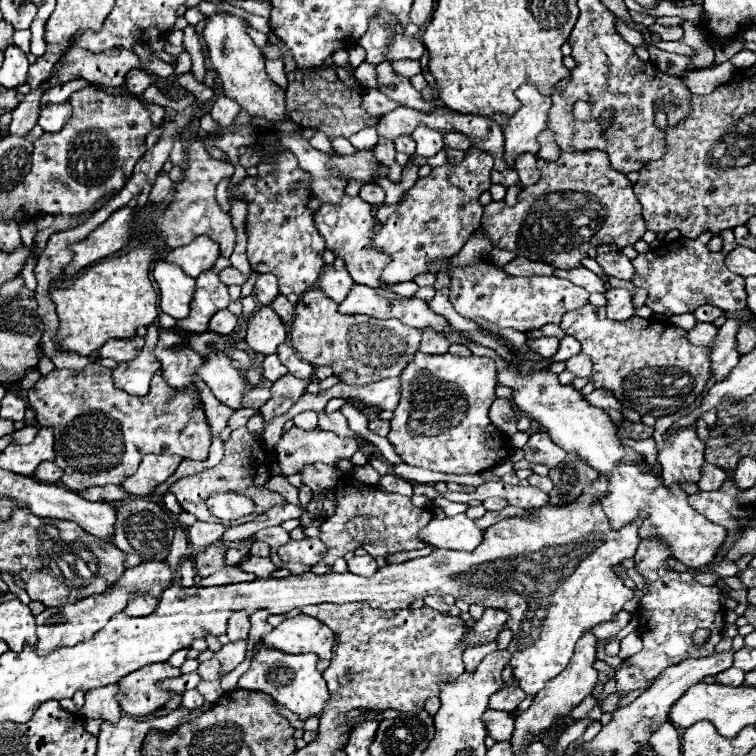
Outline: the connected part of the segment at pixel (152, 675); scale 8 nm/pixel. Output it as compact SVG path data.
M149 664L139 668L139 672L131 672L131 676L123 676L119 680L119 706L125 714L145 718L151 716L157 708L161 708L169 698L171 692L165 692L157 686L159 680L165 676L179 676L179 668L163 664Z

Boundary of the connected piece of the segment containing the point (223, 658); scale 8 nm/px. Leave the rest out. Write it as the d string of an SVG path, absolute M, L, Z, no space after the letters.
M245 640L229 642L219 652L205 650L201 656L197 656L197 660L203 662L203 660L209 660L209 658L217 658L223 664L223 676L225 676L225 674L229 674L231 670L235 670L245 660L245 648L247 648L247 642Z

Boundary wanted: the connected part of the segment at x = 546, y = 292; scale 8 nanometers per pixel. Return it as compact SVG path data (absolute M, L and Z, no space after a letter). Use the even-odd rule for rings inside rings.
M438 258L428 265L428 272L434 275L443 270L448 270L451 276L449 300L461 316L481 316L501 328L515 328L519 332L531 332L551 322L559 324L565 312L581 308L589 300L589 292L571 284L569 280L557 276L519 278L503 272L501 266L487 260L479 260L467 266L452 266L449 259Z

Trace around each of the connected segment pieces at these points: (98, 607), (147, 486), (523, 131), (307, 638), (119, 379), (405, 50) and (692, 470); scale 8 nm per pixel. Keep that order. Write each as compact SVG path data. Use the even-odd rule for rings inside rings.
M131 588L125 590L107 590L105 594L97 594L73 604L63 604L57 608L45 608L39 616L37 616L37 650L39 654L47 654L57 646L73 646L79 644L83 640L89 640L97 630L101 630L109 618L117 612L123 612L127 602L129 602L129 594Z
M147 454L139 470L121 486L127 494L133 496L149 496L153 490L163 484L181 464L181 456L167 456L167 454Z
M525 84L517 88L515 96L521 100L521 108L503 126L507 166L513 166L519 154L537 154L537 136L545 130L547 110L551 108L551 98L541 96L535 86Z
M299 614L295 618L283 620L277 628L273 628L265 638L263 644L283 650L287 654L301 654L313 652L323 660L333 656L335 636L333 630L327 628L317 618Z
M151 324L141 354L135 360L127 364L119 364L113 370L113 380L119 390L125 390L127 394L135 394L135 396L143 396L149 392L149 382L153 374L161 368L159 360L153 354L155 342L157 342L157 326Z
M377 12L371 18L367 32L359 38L359 46L365 48L367 60L375 66L383 60L419 60L423 54L423 44L415 36L405 36L399 20L391 18L389 12Z
M661 416L655 422L655 432L653 432L653 440L657 442L657 462L663 468L663 484L671 486L671 484L681 484L681 482L699 482L701 476L701 468L705 464L705 444L699 440L697 436L697 428L683 428L683 432L675 432L675 436L671 436L671 440L665 440L665 434L673 428L673 422L679 420L677 416Z

